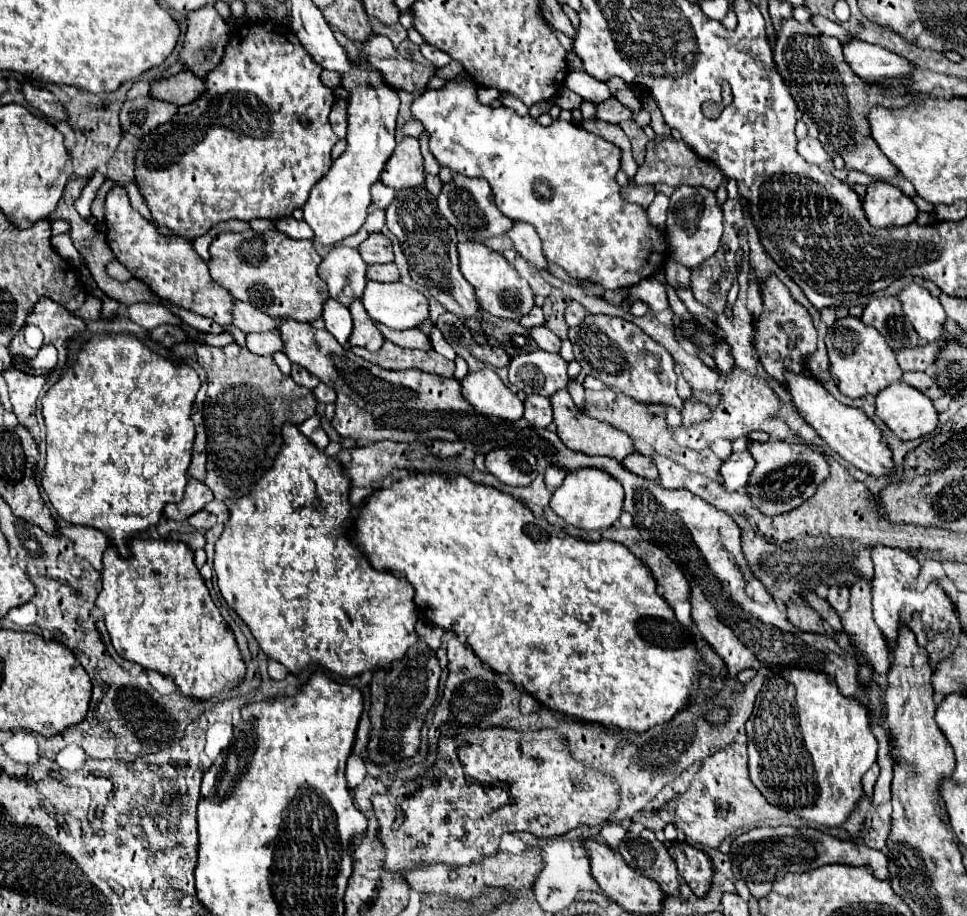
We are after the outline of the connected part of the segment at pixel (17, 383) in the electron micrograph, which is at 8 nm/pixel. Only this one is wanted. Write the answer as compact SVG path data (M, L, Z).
M9 366L3 370L3 378L9 386L9 396L13 404L13 412L35 440L39 440L39 424L35 420L35 402L39 392L43 390L47 378L45 376L31 376L25 372L19 372L15 366Z

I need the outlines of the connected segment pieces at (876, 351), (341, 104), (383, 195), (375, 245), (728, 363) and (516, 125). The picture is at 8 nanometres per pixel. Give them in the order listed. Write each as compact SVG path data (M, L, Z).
M847 316L843 320L837 320L829 328L825 344L829 352L831 376L843 396L863 398L867 394L877 394L903 376L903 370L899 370L899 364L895 360L895 352L887 346L883 336L873 326L863 326L859 318Z
M337 100L337 102L333 104L333 108L331 108L331 114L329 114L333 132L339 136L339 140L345 140L345 130L347 130L345 108L347 108L347 102L345 102L345 100Z
M377 180L371 188L371 204L375 208L387 210L387 206L395 200L395 190L391 190L389 186L385 186L381 180Z
M375 232L371 234L365 242L361 242L359 246L359 252L363 256L363 260L367 264L377 264L377 262L393 262L393 248L391 248L391 242Z
M723 340L719 342L719 350L715 350L713 358L715 358L717 370L719 370L723 376L729 376L729 374L731 374L731 368L733 368L733 360L731 360L731 356L729 356L729 348L725 346Z
M465 78L463 82L459 84L447 84L445 88L441 90L427 90L427 94L421 94L415 98L415 102L411 104L411 116L415 122L421 122L423 124L423 130L425 134L429 136L429 148L431 148L431 154L437 158L439 166L447 166L453 174L463 174L467 178L485 178L493 190L493 196L495 196L495 204L497 208L511 220L515 222L527 222L531 226L535 226L541 242L543 242L543 252L545 252L545 258L557 266L561 266L569 276L573 278L579 278L579 280L587 280L587 278L593 278L593 282L599 282L605 290L617 290L617 288L631 288L635 286L637 282L641 282L643 278L649 278L651 274L655 274L655 270L659 270L659 266L665 262L667 258L667 246L665 246L665 238L659 230L655 230L649 220L647 220L647 212L641 208L641 206L635 206L635 204L627 204L621 196L619 196L619 186L615 182L615 174L619 172L621 168L621 148L617 148L615 144L607 142L605 138L601 136L595 136L595 134L589 134L587 130L575 126L573 122L563 122L563 120L555 120L551 126L541 126L537 124L537 120L533 120L531 116L519 116L515 114L513 108L507 108L507 106L499 106L499 108L491 108L491 106L485 106L477 100L477 88L475 88L475 82L471 78Z

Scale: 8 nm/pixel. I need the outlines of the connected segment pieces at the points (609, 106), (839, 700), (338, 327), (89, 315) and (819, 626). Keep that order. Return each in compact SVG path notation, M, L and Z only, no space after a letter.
M611 98L611 100L607 100L607 104L597 104L595 118L609 122L609 124L621 124L623 120L631 118L631 112L625 106L621 106L617 102L617 98Z
M781 668L765 678L763 690L759 690L755 708L747 720L747 738L749 780L767 802L777 808L785 804L799 818L827 828L841 826L857 808L863 798L861 778L877 760L877 740L871 734L867 710L857 700L845 698L831 678L813 670Z
M329 298L323 304L323 320L325 320L325 328L337 338L337 342L347 346L349 336L351 336L351 328L353 328L353 320L351 320L347 306Z
M87 296L87 302L73 314L83 320L99 320L101 318L101 300L95 296Z
M797 600L795 604L787 606L787 616L795 628L801 632L815 632L815 634L825 634L825 626L821 616L807 606L807 602Z

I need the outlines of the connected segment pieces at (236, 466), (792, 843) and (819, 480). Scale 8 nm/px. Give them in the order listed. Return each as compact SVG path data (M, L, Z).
M237 342L215 348L207 344L191 344L197 362L207 374L207 398L203 404L203 420L207 430L207 480L215 500L205 506L207 512L219 516L227 512L225 500L241 498L261 480L283 446L281 428L291 422L299 426L315 414L317 400L311 390L297 386L285 376L271 356L251 354Z
M753 828L731 842L731 864L735 880L743 880L755 898L767 896L771 884L783 878L789 872L807 872L825 864L847 864L847 866L867 866L873 870L875 878L883 880L889 876L887 872L887 856L879 850L871 850L863 844L847 842L823 834L813 828Z
M769 440L763 444L751 442L749 452L753 454L757 466L751 474L751 484L747 486L747 490L753 506L757 506L767 516L777 516L799 508L831 474L827 458L807 444L791 444L781 440Z

